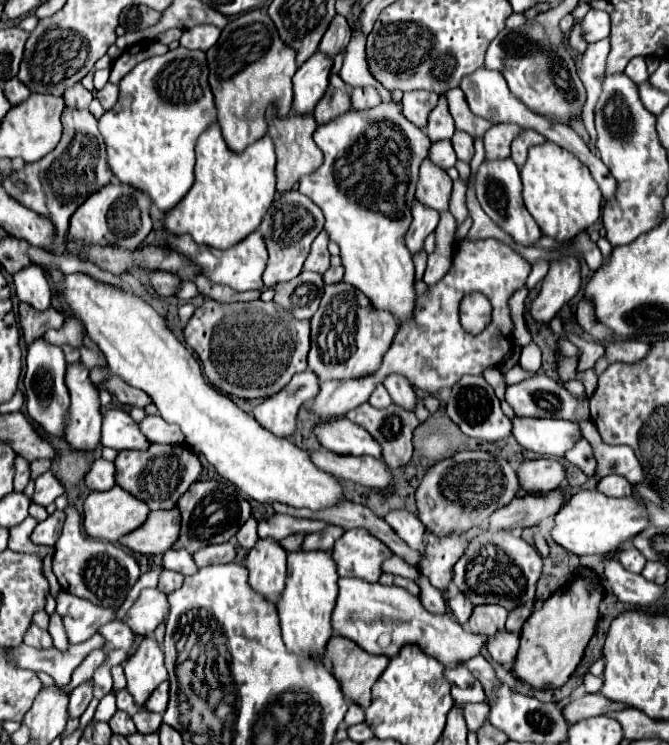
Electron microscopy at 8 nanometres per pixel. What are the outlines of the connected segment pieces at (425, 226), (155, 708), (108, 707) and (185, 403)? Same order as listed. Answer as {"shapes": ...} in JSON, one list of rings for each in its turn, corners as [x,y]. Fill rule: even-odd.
{"shapes":[[[[416,202],[412,206],[412,218],[414,220],[410,224],[410,230],[406,232],[406,246],[410,248],[412,254],[416,254],[422,250],[426,234],[434,232],[434,228],[438,224],[438,212],[434,208],[428,208],[426,204]]],[[[162,682],[162,684],[152,692],[152,696],[148,698],[146,710],[162,714],[162,712],[166,710],[166,704],[168,704],[168,682]]],[[[108,692],[108,694],[100,700],[100,706],[98,706],[96,714],[94,714],[94,720],[108,722],[110,716],[114,716],[114,712],[116,712],[116,696],[114,696],[114,692]]],[[[82,272],[66,274],[60,286],[70,312],[84,322],[90,340],[96,342],[108,360],[105,370],[90,369],[90,378],[96,386],[102,386],[108,376],[118,376],[128,386],[144,390],[154,400],[158,414],[166,422],[180,426],[188,446],[202,454],[222,478],[256,502],[282,502],[294,508],[322,510],[344,498],[340,482],[316,468],[308,452],[286,438],[276,438],[272,432],[266,432],[266,428],[242,412],[228,396],[212,388],[202,376],[200,364],[190,348],[170,332],[166,320],[146,300]]]]}

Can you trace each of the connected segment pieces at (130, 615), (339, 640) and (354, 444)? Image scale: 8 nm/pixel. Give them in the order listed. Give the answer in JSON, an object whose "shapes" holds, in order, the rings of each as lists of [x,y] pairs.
{"shapes":[[[[142,590],[138,600],[122,618],[128,628],[138,636],[148,636],[156,630],[156,626],[168,616],[168,598],[160,590]]],[[[332,636],[324,654],[332,662],[332,674],[340,682],[344,696],[354,704],[368,708],[372,700],[370,688],[388,666],[388,658],[372,656],[342,636]]],[[[336,418],[330,422],[320,422],[314,426],[318,442],[336,454],[370,454],[382,458],[376,440],[358,424],[352,424],[346,418]]]]}

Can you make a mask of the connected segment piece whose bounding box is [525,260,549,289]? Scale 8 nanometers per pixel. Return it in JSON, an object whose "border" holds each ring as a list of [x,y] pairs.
{"border":[[[538,260],[532,265],[531,272],[526,281],[526,288],[532,289],[546,276],[549,270],[549,263],[544,260]]]}

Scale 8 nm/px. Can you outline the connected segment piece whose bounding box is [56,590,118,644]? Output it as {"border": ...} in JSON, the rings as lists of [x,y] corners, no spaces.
{"border":[[[60,590],[60,594],[56,596],[56,610],[64,620],[70,644],[88,640],[92,634],[98,632],[102,624],[114,620],[118,612],[118,608],[104,608],[92,604],[86,598],[72,596],[64,590]]]}

